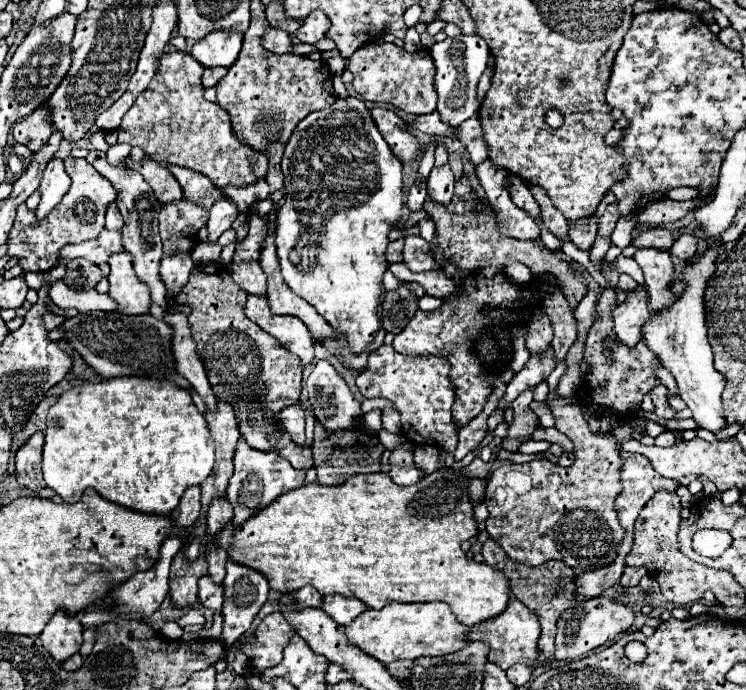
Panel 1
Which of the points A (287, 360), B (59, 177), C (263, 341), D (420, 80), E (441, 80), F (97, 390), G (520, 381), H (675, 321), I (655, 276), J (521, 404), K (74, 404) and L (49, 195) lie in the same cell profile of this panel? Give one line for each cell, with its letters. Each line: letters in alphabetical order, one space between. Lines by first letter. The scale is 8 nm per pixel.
A C
B L
D
E
F K
G
H
I
J

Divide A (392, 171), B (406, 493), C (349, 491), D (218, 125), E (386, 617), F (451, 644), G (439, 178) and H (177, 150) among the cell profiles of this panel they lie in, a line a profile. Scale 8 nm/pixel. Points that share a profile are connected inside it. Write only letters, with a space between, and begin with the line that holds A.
A
B C
D H
E F
G

